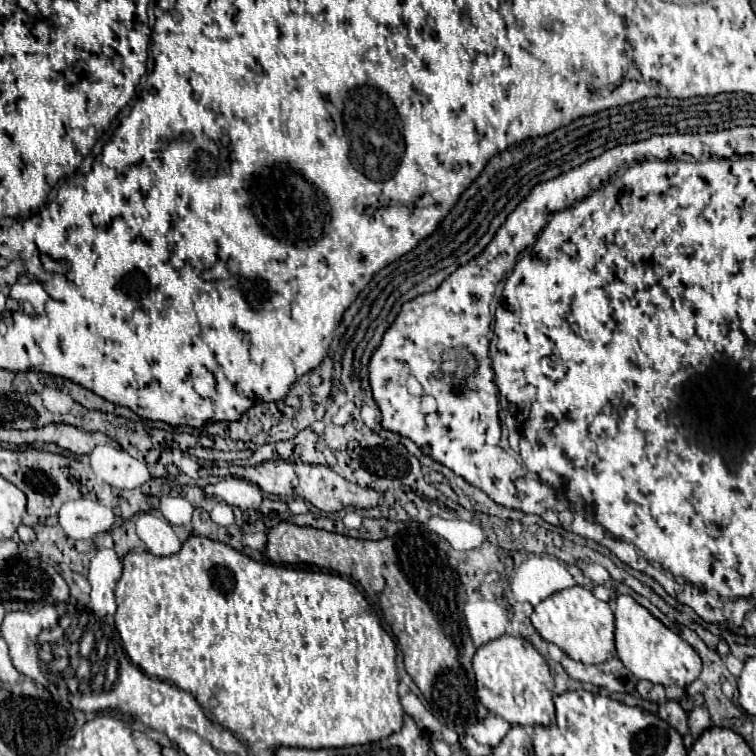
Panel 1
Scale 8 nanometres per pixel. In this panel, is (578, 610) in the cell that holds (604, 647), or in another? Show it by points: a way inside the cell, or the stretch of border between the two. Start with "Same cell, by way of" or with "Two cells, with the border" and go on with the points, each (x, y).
Same cell, by way of (601, 646)

